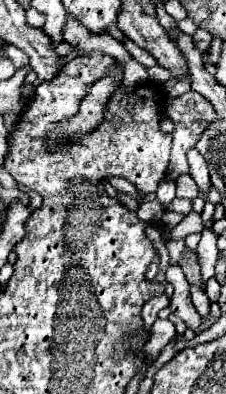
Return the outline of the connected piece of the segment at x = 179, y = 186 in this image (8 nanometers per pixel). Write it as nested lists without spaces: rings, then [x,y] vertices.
[[[183,174],[177,178],[176,184],[176,197],[186,198],[192,200],[199,194],[199,188],[195,184],[195,180],[189,174]]]

